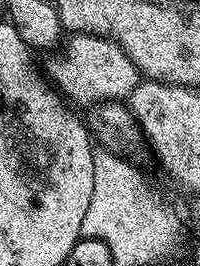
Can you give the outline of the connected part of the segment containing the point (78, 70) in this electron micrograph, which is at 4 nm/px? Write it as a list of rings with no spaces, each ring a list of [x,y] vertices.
[[[73,33],[64,40],[64,47],[65,52],[61,52],[61,49],[54,50],[50,54],[54,55],[43,63],[43,67],[56,90],[66,100],[74,104],[96,105],[106,101],[124,100],[136,89],[139,82],[137,67],[131,57],[127,57],[125,50],[112,39],[103,35]]]

